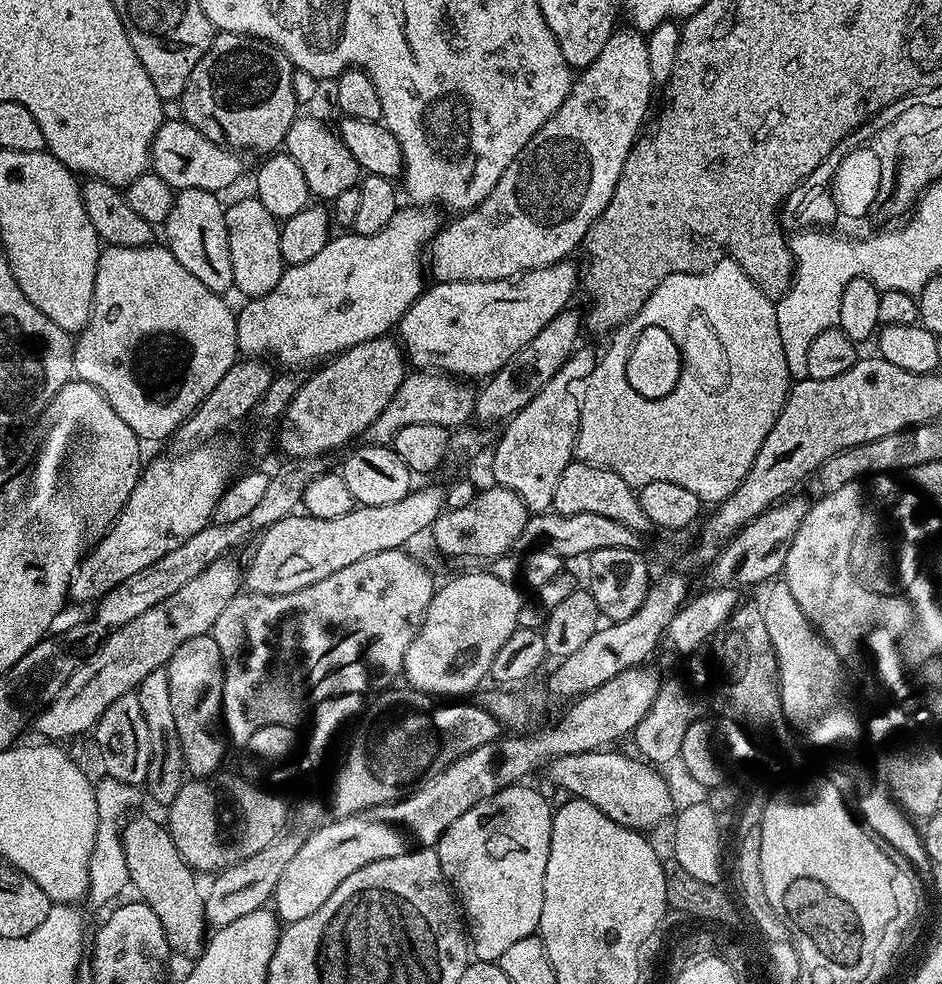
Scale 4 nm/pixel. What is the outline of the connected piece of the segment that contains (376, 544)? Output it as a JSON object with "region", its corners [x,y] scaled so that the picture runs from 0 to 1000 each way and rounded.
{"region":[[[454,492],[451,496],[445,496],[433,500],[431,506],[423,506],[423,510],[410,510],[410,514],[383,512],[359,526],[333,526],[326,522],[311,522],[291,530],[271,546],[266,554],[268,562],[263,565],[263,574],[258,574],[257,589],[262,601],[274,604],[310,604],[312,600],[333,596],[333,591],[342,591],[342,587],[350,587],[350,583],[359,583],[359,579],[373,575],[393,563],[433,555],[445,541],[453,542],[473,516],[470,495]]]}

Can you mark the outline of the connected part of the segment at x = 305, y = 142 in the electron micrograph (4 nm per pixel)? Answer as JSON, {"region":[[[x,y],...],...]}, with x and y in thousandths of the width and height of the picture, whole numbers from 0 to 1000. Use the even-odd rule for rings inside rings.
{"region":[[[315,117],[308,128],[299,147],[312,165],[316,165],[321,178],[325,181],[325,189],[332,200],[344,205],[351,205],[367,193],[379,190],[384,182],[382,166],[367,152],[367,144],[356,133],[352,134],[335,118]]]}

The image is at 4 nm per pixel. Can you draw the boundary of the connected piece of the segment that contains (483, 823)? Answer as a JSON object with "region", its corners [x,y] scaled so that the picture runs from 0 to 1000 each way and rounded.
{"region":[[[549,796],[544,800],[535,801],[522,810],[507,815],[501,822],[497,823],[484,835],[476,840],[469,848],[469,852],[461,859],[465,868],[465,876],[469,880],[471,893],[482,903],[486,912],[487,922],[495,932],[495,947],[499,952],[499,963],[503,968],[504,975],[510,978],[530,978],[533,968],[544,960],[559,951],[570,950],[573,934],[575,933],[575,913],[577,912],[577,893],[580,892],[580,872],[584,872],[584,848],[586,847],[586,827],[587,818],[582,818],[582,813],[573,805],[568,805],[565,801],[555,801],[555,796]]]}

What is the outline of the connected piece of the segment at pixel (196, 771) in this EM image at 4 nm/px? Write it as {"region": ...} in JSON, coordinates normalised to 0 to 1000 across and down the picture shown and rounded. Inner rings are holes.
{"region":[[[224,644],[202,648],[185,661],[177,673],[180,689],[180,714],[185,717],[185,734],[189,737],[189,750],[193,754],[195,779],[205,790],[224,789],[238,772],[239,749],[236,747],[236,693],[238,692],[238,674]]]}

